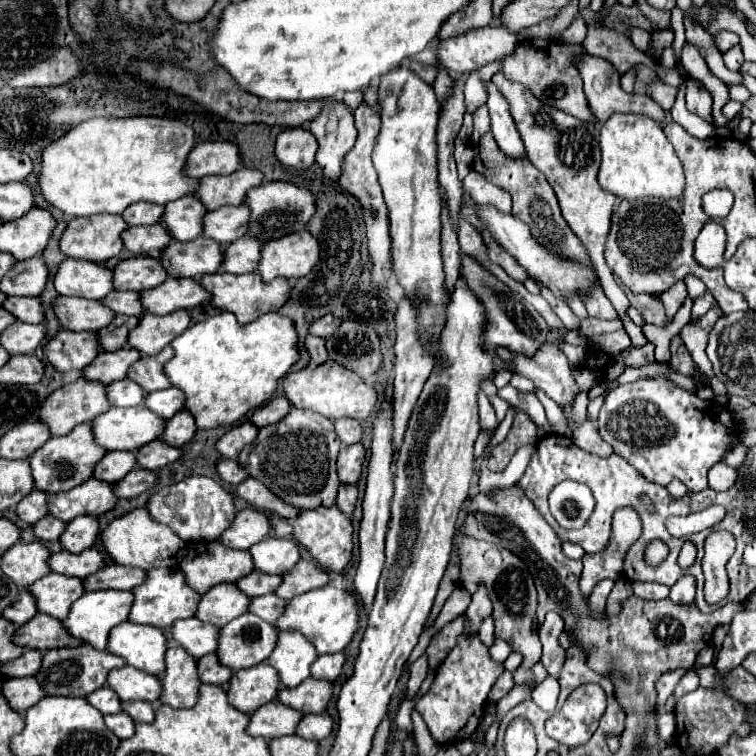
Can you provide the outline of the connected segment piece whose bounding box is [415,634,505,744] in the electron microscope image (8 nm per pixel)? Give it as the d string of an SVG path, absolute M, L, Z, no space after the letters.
M461 636L457 646L449 652L445 662L437 668L435 680L427 694L423 694L415 710L445 710L445 712L425 712L423 720L431 732L431 736L439 744L451 744L469 738L485 714L485 702L487 694L493 688L495 680L503 674L503 664L497 664L491 660L487 646L479 640L479 636Z

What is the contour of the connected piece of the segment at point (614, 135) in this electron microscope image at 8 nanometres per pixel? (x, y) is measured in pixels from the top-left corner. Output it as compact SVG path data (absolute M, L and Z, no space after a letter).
M613 114L601 126L601 152L603 160L599 166L599 184L605 192L621 200L637 200L639 196L659 198L681 198L685 188L683 166L665 138L661 124L641 114Z

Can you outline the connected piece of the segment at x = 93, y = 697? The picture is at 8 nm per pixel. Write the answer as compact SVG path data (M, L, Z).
M103 686L101 690L95 690L93 694L87 696L87 700L97 710L101 710L103 714L117 714L117 712L121 712L121 700L117 698L117 694L109 686Z

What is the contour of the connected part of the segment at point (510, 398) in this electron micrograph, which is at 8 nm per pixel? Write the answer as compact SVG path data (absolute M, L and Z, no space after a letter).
M507 385L498 390L498 395L501 398L505 398L511 406L527 413L533 422L547 430L547 433L553 431L552 426L547 420L544 407L534 392L521 393L511 385Z

